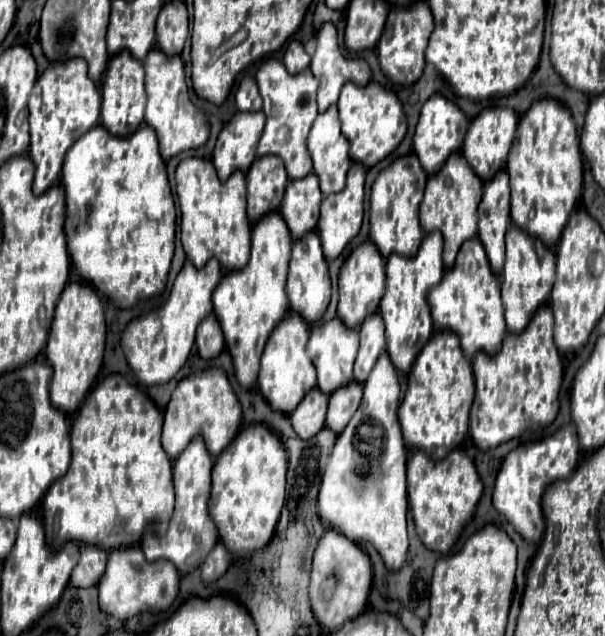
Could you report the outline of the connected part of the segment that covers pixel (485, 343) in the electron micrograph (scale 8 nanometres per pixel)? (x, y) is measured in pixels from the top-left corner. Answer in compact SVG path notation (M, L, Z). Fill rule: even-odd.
M469 239L465 243L465 249L475 253L475 261L479 269L475 273L463 271L461 263L457 263L453 269L447 269L443 281L433 289L433 295L429 295L429 307L433 311L433 325L441 331L453 331L461 339L461 349L465 351L465 357L471 361L477 351L497 351L501 347L501 339L507 333L505 319L503 319L503 303L501 303L501 283L493 275L485 249L479 243L479 239Z

